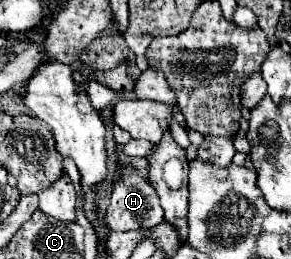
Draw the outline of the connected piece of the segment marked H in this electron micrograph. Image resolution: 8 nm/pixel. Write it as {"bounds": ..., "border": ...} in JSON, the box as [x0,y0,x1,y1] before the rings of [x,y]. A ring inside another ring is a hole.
{"bounds":[105,170,163,232],"border":[[[121,170],[121,176],[113,184],[105,222],[111,230],[121,232],[153,228],[163,222],[157,192],[149,182],[145,182],[145,178],[133,174],[133,170]]]}

